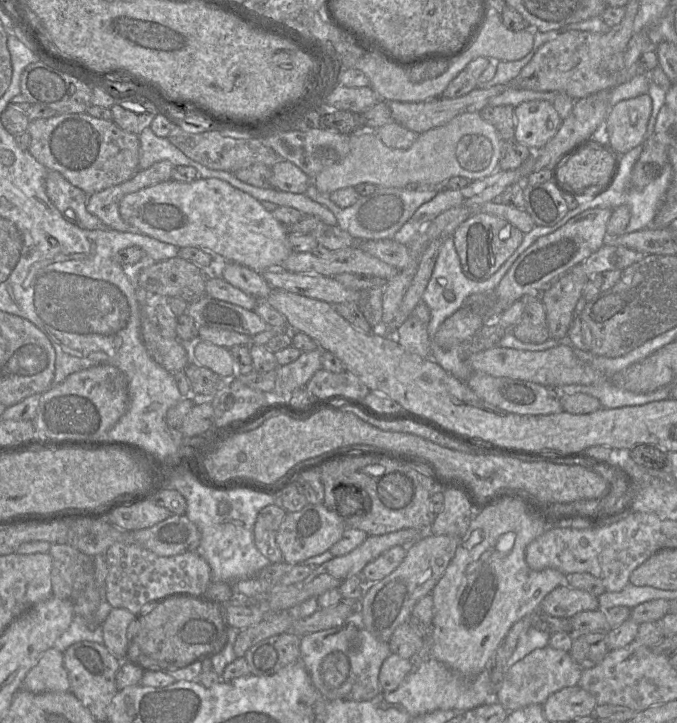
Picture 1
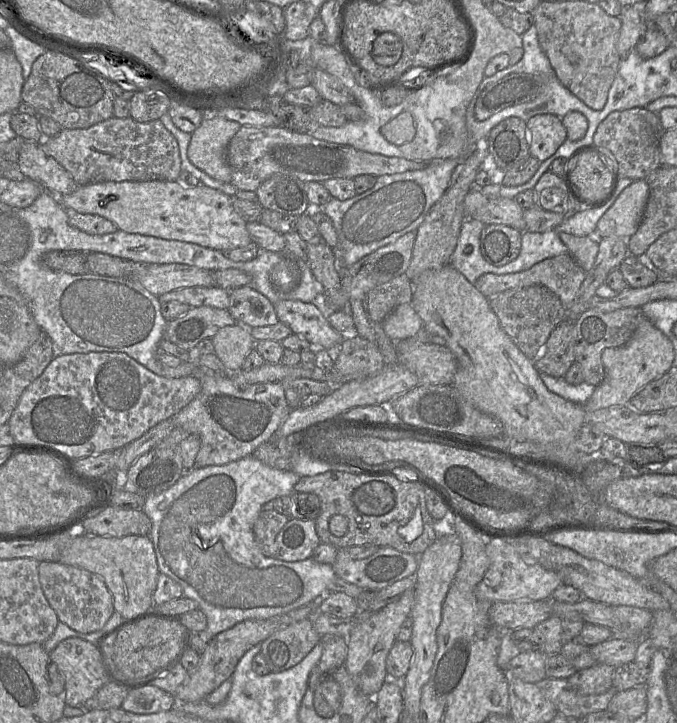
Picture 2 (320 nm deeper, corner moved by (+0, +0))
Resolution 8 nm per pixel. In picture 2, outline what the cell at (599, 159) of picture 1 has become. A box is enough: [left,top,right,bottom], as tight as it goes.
[566,152,612,202]

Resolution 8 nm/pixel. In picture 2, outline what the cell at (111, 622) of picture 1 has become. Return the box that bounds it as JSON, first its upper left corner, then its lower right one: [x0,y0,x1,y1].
[58,530,160,621]

